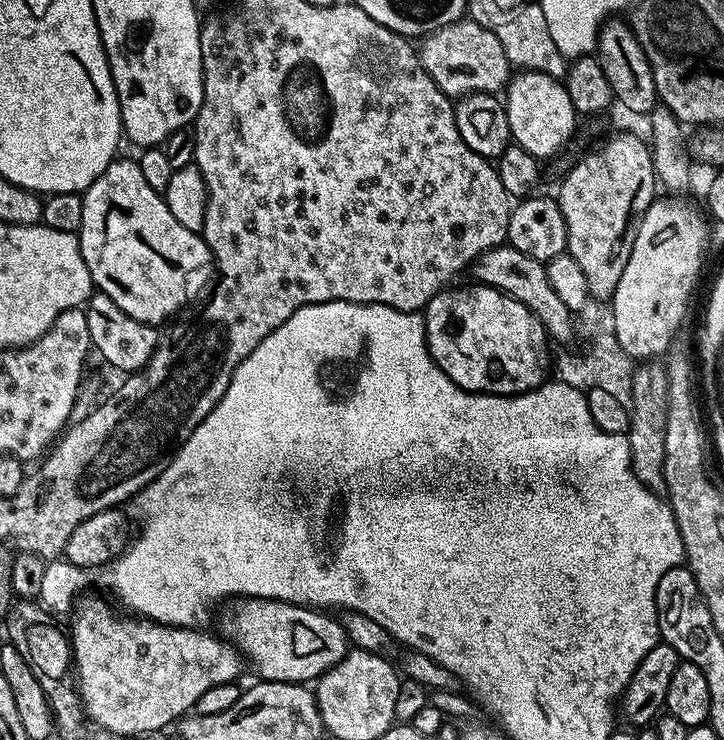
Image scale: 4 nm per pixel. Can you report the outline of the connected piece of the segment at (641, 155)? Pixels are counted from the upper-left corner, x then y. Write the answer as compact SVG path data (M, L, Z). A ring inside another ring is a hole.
M624 132L621 136L612 136L605 144L588 152L568 173L560 184L558 203L562 210L562 218L566 222L566 238L569 256L578 262L582 274L586 276L589 297L607 301L618 286L618 278L622 278L622 270L626 270L626 262L630 258L630 250L634 246L636 232L644 221L648 207L658 196L658 181L652 165L652 150L636 136Z

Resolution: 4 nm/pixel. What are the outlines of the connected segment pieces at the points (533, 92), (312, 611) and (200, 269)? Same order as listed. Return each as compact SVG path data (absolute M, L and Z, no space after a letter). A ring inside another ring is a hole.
M520 70L509 80L502 96L506 118L510 122L512 140L522 150L530 150L536 159L544 162L568 140L568 135L576 128L578 113L570 102L567 87L559 79L546 73Z
M245 599L228 620L231 643L256 667L260 680L277 680L287 684L315 682L343 656L348 655L348 635L339 619L332 620L311 606L287 604L281 600Z
M135 159L113 160L112 165L86 189L83 197L82 226L78 233L82 258L90 270L93 285L126 310L130 318L160 326L167 316L186 307L204 287L209 287L214 276L214 261L208 243L200 232L186 230L186 226L170 214L170 206L166 206L163 195L150 188Z

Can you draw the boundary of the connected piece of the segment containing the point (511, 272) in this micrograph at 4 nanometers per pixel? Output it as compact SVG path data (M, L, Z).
M503 244L483 252L471 265L471 272L479 285L496 288L504 295L522 302L526 310L530 310L542 322L542 326L548 331L553 341L571 338L574 314L550 286L547 267L541 261L514 250L512 245Z

